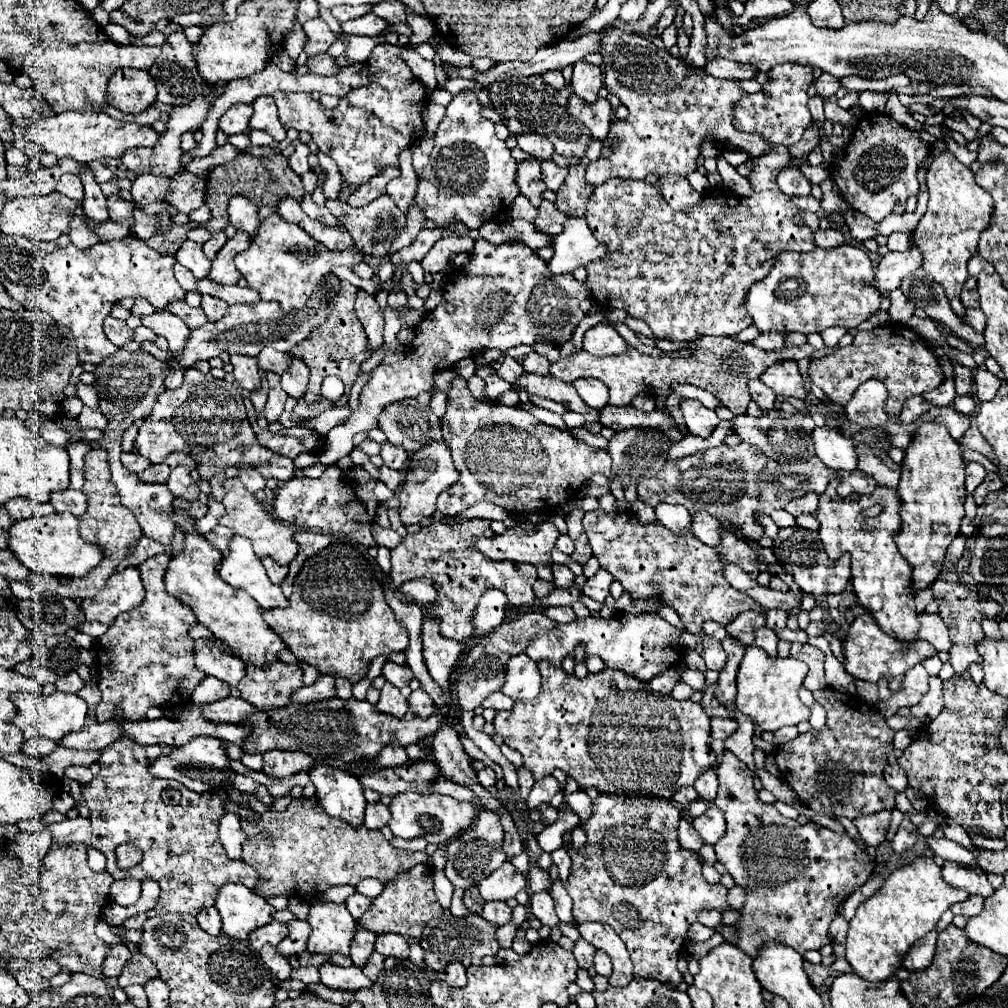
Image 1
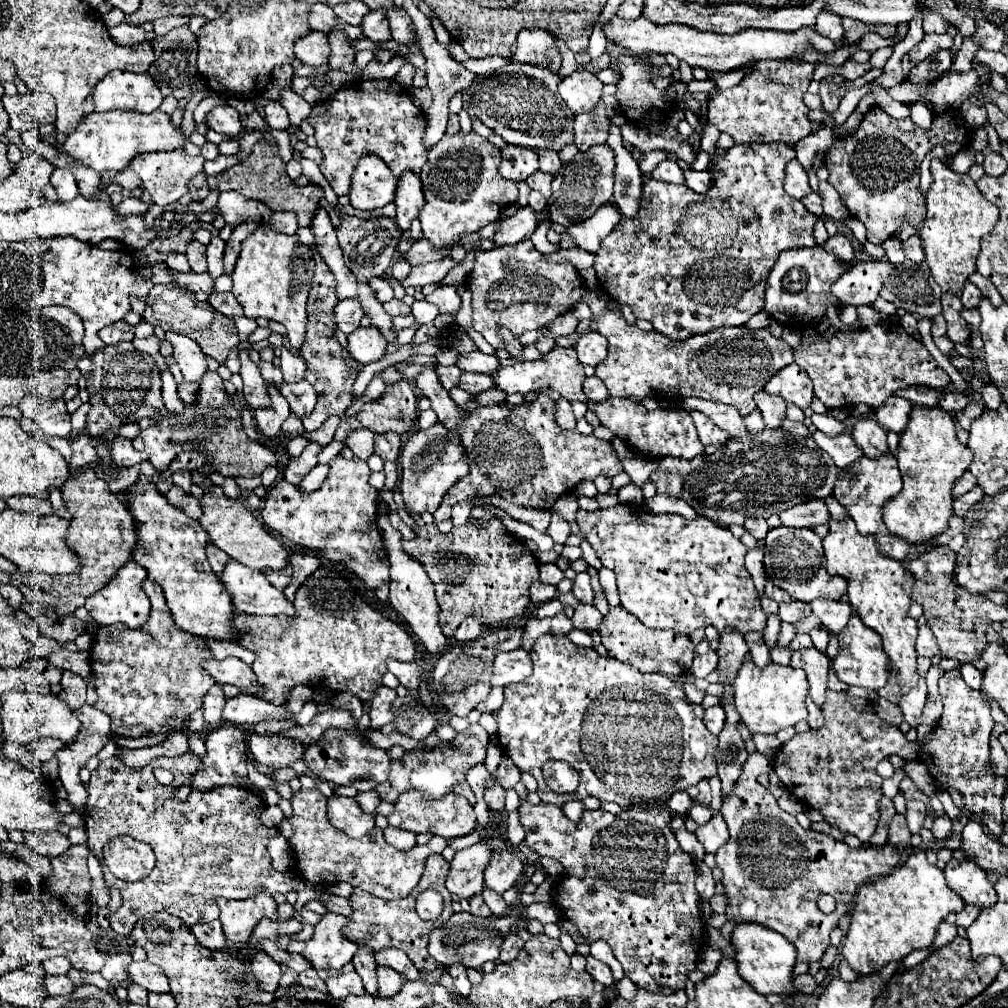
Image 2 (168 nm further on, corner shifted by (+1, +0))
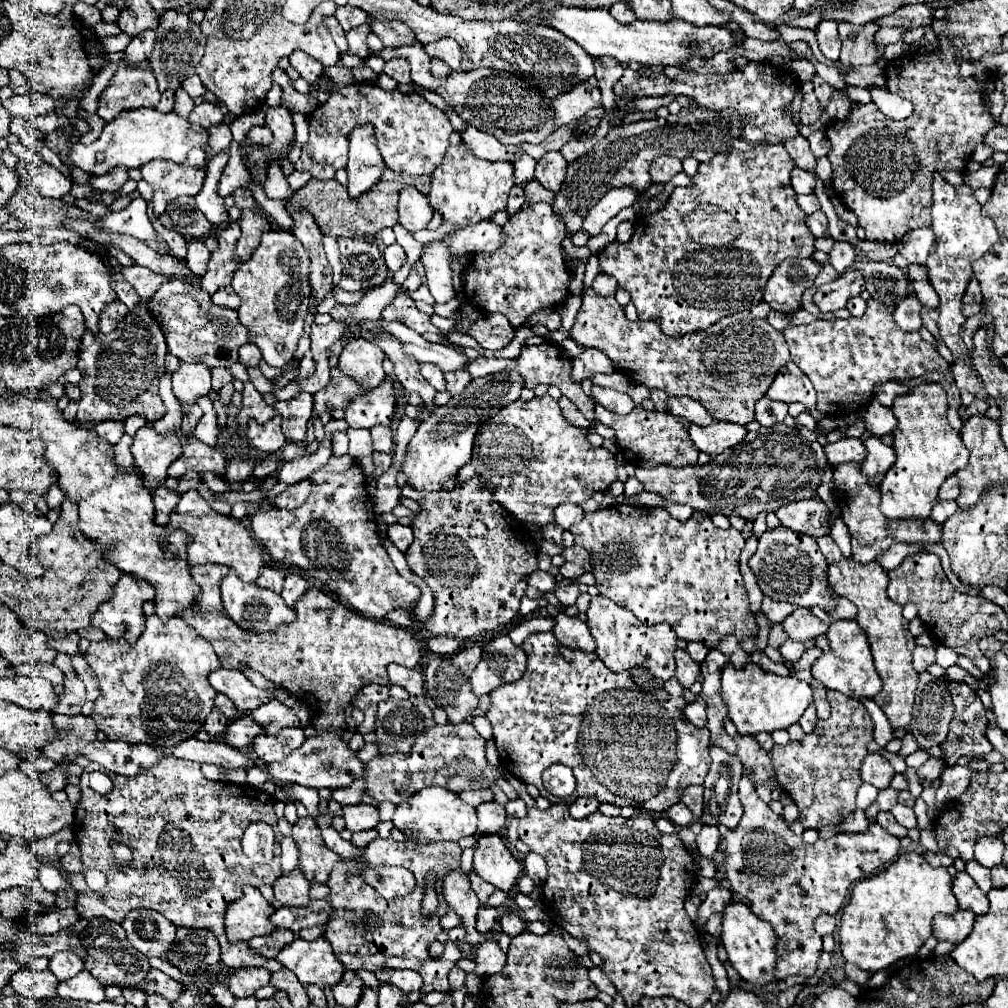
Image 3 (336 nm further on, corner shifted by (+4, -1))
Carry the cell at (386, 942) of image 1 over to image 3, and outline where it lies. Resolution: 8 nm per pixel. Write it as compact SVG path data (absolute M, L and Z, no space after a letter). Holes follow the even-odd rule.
M376 970L376 978L382 984L392 984L398 986L404 994L418 992L422 988L422 978L420 974L412 970Z

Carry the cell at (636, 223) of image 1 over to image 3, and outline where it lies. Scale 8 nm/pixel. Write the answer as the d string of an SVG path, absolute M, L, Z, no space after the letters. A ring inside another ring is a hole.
M774 144L774 146L766 146L766 148L754 148L754 150L748 150L748 152L732 150L730 154L718 154L712 160L702 162L700 168L698 168L698 174L692 178L692 186L674 188L672 196L668 198L668 202L658 212L636 218L634 234L626 244L612 242L600 252L600 270L606 272L606 274L612 274L618 280L618 284L632 294L632 302L636 304L638 318L640 320L656 320L666 336L676 338L676 336L688 334L692 330L704 330L704 328L712 326L712 322L718 322L724 316L750 310L752 306L762 302L764 286L766 286L770 274L774 272L774 268L782 260L786 260L786 258L812 258L812 252L814 252L814 236L812 236L810 228L804 222L806 214L796 204L796 192L792 190L792 184L790 184L792 168L794 168L794 162L792 162L792 158L788 156L788 152L782 144Z

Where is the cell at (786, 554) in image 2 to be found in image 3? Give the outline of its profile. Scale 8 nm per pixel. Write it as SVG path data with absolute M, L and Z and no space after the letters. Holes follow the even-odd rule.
M784 526L766 530L758 540L756 554L748 560L748 566L754 572L760 590L772 600L788 600L798 608L818 606L824 612L832 612L836 606L826 580L828 564L812 536L796 534ZM822 582L826 582L826 586Z

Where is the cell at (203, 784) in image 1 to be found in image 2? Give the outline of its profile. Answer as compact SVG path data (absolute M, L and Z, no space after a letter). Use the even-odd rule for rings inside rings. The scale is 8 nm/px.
M227 725L227 727L219 727L211 733L205 735L205 747L207 753L201 755L203 761L203 769L195 775L191 775L189 781L189 789L203 789L203 791L211 791L215 785L237 785L237 787L249 787L247 781L247 769L243 765L243 757L247 755L247 745L245 745L245 733L239 727Z

